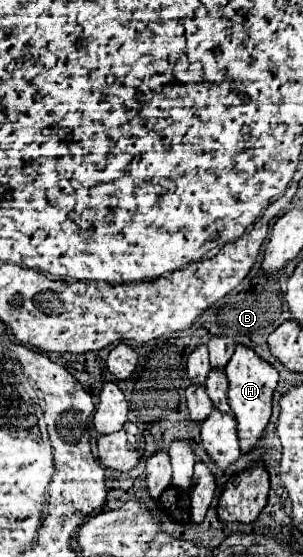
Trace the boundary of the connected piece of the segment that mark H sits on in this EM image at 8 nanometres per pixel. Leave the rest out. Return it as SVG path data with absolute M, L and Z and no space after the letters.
M239 345L229 365L225 367L225 375L229 381L229 407L231 407L231 415L237 421L241 453L249 453L257 445L269 423L271 407L273 407L273 391L279 383L279 373L269 363L265 363L255 351Z

